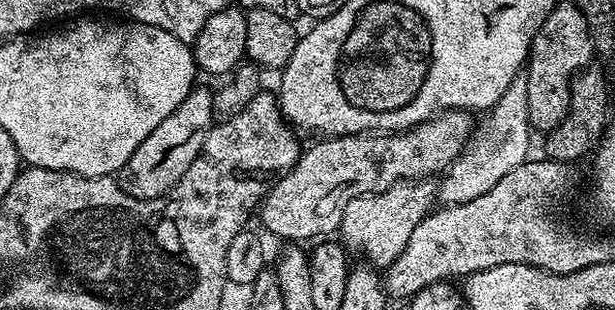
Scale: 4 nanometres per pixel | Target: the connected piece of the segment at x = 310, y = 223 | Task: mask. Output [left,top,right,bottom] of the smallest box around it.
[260,109,476,243]

